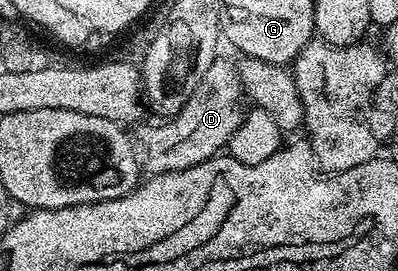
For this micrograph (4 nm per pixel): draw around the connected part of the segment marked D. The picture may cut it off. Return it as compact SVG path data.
M217 56L210 68L206 68L206 76L202 76L190 100L186 100L177 114L167 120L157 121L160 122L157 126L141 125L141 130L135 131L134 141L143 169L149 175L178 172L217 157L244 120L246 110L240 107L240 101L245 101L245 98L237 63L224 56Z

